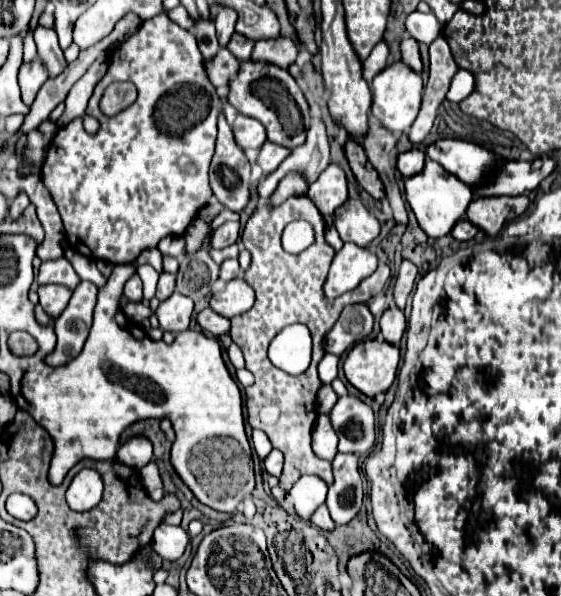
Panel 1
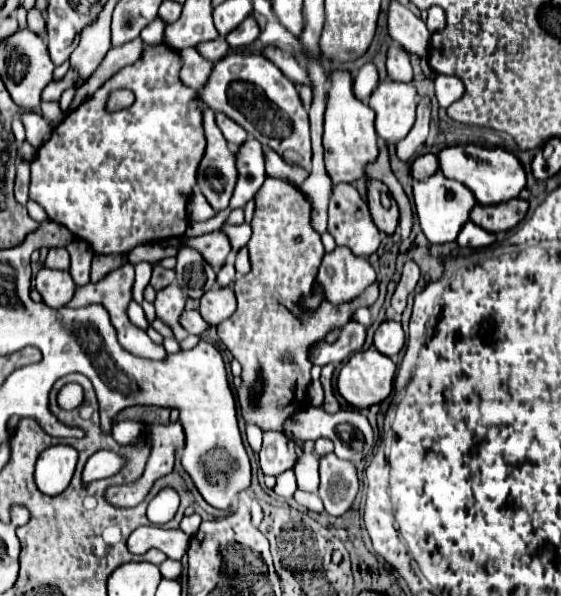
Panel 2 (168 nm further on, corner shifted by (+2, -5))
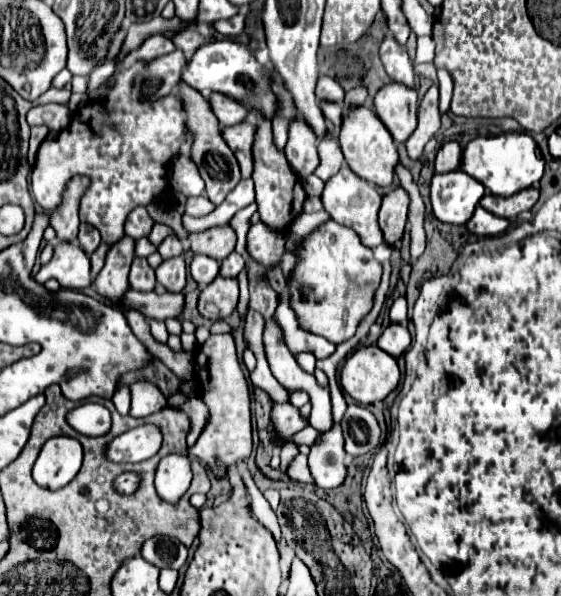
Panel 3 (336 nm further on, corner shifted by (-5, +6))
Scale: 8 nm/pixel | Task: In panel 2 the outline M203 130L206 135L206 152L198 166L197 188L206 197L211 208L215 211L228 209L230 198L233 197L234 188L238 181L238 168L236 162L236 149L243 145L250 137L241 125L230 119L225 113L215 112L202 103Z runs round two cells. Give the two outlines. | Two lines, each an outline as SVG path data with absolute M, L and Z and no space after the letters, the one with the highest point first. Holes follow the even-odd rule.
M202 103L203 130L206 135L206 152L203 153L202 161L198 166L197 188L206 197L211 208L215 211L228 209L230 198L233 197L234 188L238 181L238 168L236 162L236 149L231 148L222 131L215 121L215 111Z
M215 112L215 121L222 131L222 135L226 138L231 148L238 149L250 137L241 125L230 119L225 113Z

